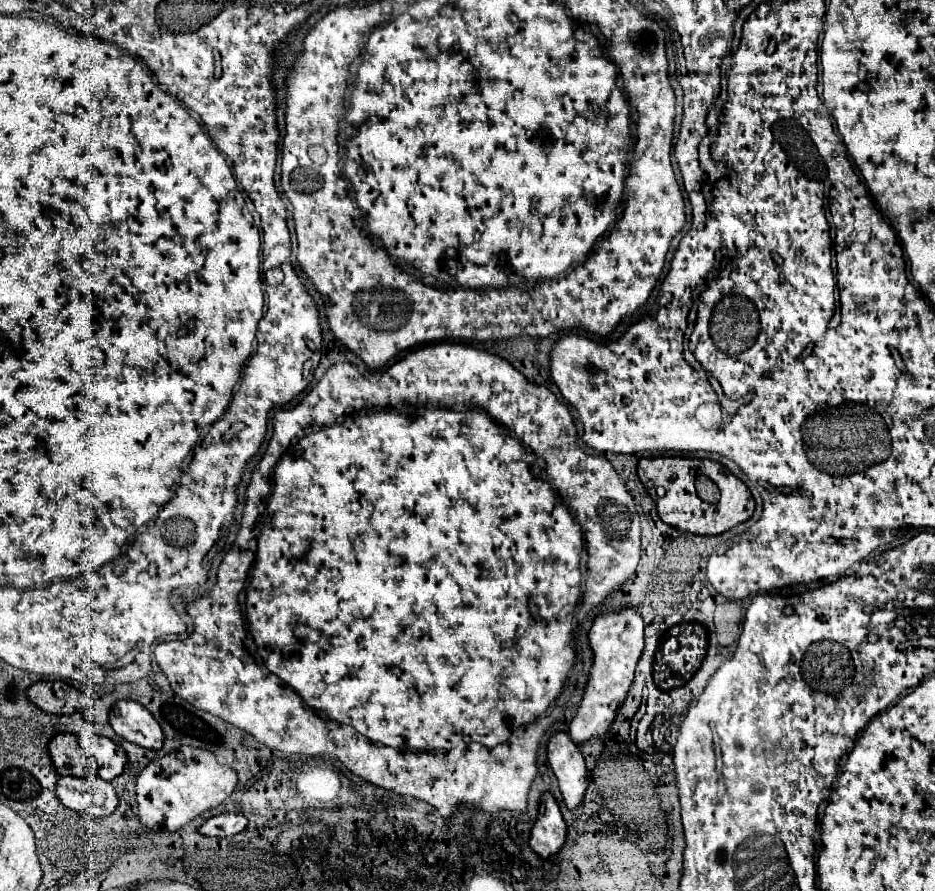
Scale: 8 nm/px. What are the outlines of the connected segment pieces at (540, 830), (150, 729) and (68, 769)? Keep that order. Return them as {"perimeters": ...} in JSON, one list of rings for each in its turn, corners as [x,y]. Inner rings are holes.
{"perimeters":[[[[545,792],[541,796],[539,816],[531,830],[529,844],[541,858],[549,858],[563,846],[565,834],[567,834],[567,826],[563,822],[559,806],[557,806],[553,794]]],[[[133,700],[115,702],[109,714],[109,724],[121,738],[137,746],[159,750],[163,744],[161,726],[151,716],[151,712],[143,708],[139,702]]],[[[57,734],[49,742],[49,756],[55,770],[61,776],[81,776],[91,778],[97,770],[95,760],[87,758],[79,746],[77,736],[73,734]]]]}

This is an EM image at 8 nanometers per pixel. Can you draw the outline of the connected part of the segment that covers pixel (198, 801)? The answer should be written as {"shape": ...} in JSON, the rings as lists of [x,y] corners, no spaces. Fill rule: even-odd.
{"shape":[[[181,746],[179,750],[149,762],[137,776],[139,818],[147,828],[163,826],[167,830],[177,830],[205,810],[219,806],[235,790],[237,782],[237,772],[231,766],[221,764],[211,750]]]}

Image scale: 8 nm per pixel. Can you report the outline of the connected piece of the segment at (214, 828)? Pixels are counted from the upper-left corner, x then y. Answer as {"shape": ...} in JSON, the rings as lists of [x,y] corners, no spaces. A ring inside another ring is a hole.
{"shape":[[[223,812],[217,816],[207,818],[207,822],[201,824],[199,832],[203,836],[233,836],[237,832],[241,832],[247,826],[247,818],[243,814],[235,814],[235,812]]]}

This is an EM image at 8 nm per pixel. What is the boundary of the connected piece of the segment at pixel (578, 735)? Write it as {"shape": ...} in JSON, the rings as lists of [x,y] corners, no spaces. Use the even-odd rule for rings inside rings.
{"shape":[[[625,606],[617,612],[597,614],[589,630],[589,646],[593,652],[593,664],[589,678],[577,708],[575,718],[569,724],[569,736],[575,744],[581,744],[593,736],[603,736],[613,722],[617,708],[623,704],[627,690],[633,682],[637,660],[643,652],[643,620],[633,606]]]}

